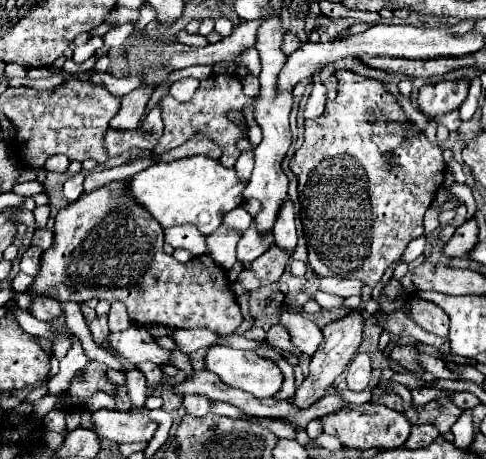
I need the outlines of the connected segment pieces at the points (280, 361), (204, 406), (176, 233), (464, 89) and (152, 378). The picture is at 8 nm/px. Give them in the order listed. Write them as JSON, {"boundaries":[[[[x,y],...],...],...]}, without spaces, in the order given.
{"boundaries":[[[[260,348],[260,350],[256,350],[260,356],[264,356],[264,358],[270,358],[272,362],[276,362],[278,366],[280,366],[280,370],[282,370],[282,374],[284,376],[283,384],[280,391],[274,396],[277,400],[287,400],[288,398],[295,395],[296,387],[295,387],[295,378],[294,378],[294,370],[292,370],[292,366],[278,354],[278,352],[274,352],[274,350],[270,350],[270,348]]],[[[202,394],[184,396],[184,406],[186,406],[188,414],[192,414],[192,416],[208,414],[210,412],[210,404],[212,404],[212,400],[208,396],[202,396]]],[[[182,224],[178,228],[164,230],[164,240],[172,248],[188,250],[192,256],[200,256],[206,252],[206,238],[200,236],[198,228],[194,228],[192,224]]],[[[444,80],[438,84],[424,84],[418,92],[420,110],[434,118],[438,114],[460,108],[460,104],[468,96],[468,86],[468,80]]],[[[146,362],[146,364],[138,364],[138,370],[146,376],[146,380],[148,380],[148,394],[152,394],[152,388],[154,388],[154,384],[160,384],[162,382],[162,370],[156,366],[156,364],[150,364],[150,362]]]]}

